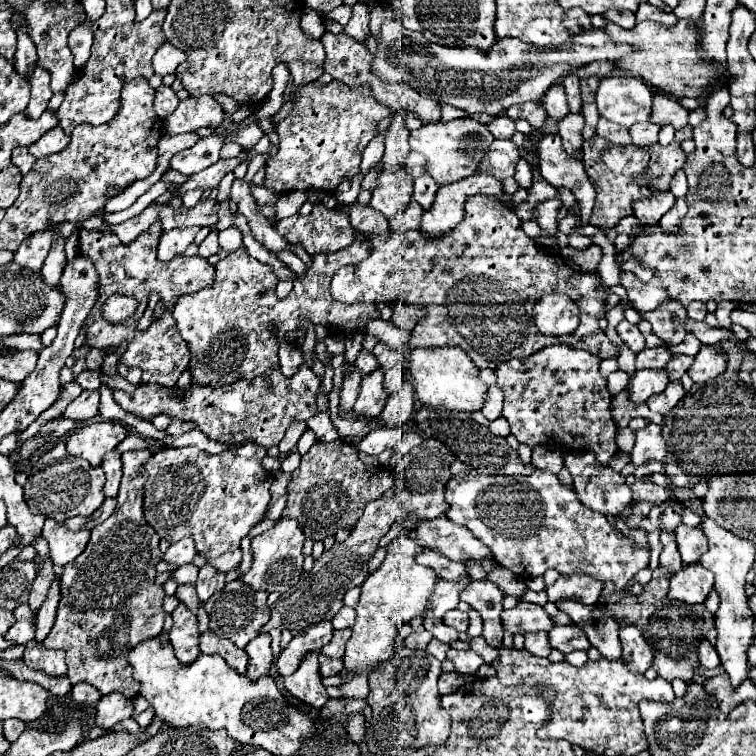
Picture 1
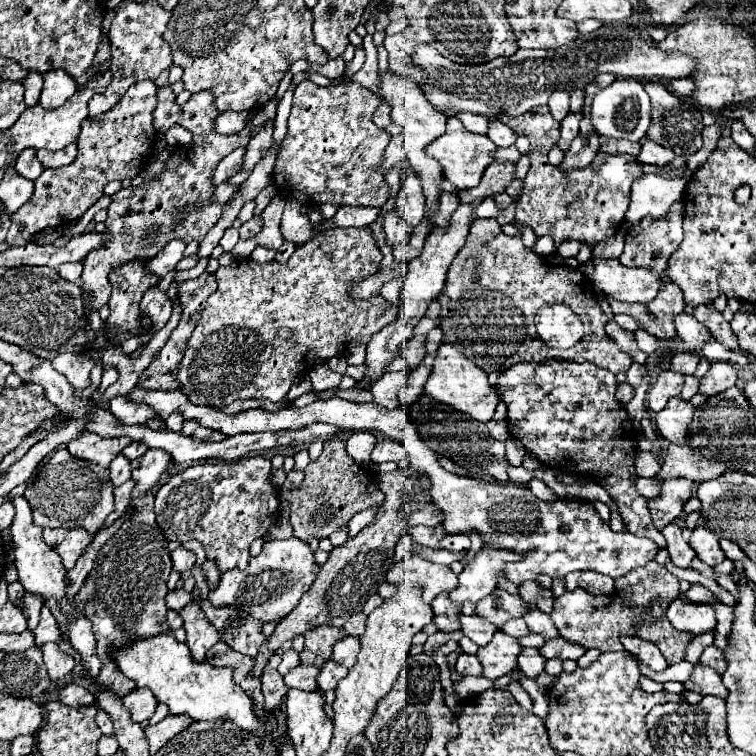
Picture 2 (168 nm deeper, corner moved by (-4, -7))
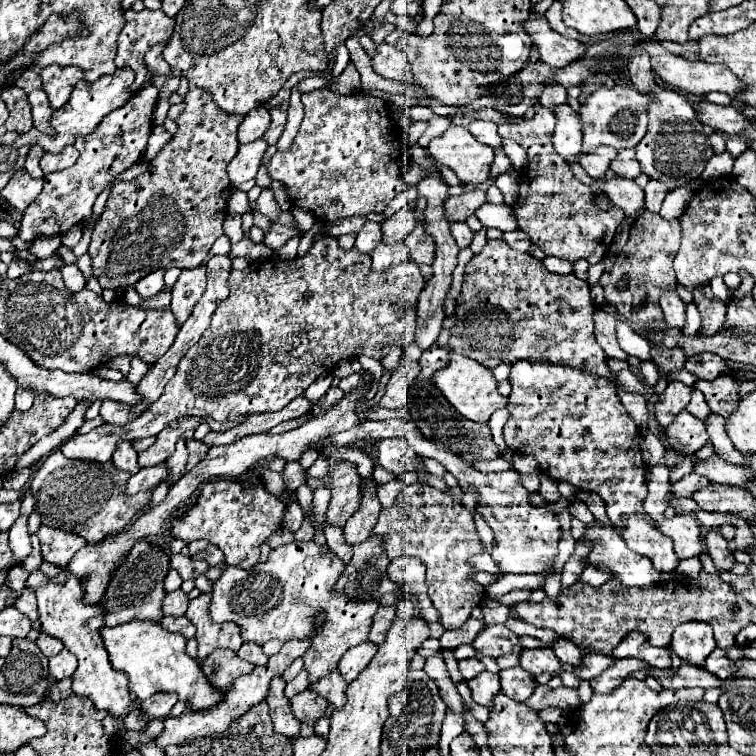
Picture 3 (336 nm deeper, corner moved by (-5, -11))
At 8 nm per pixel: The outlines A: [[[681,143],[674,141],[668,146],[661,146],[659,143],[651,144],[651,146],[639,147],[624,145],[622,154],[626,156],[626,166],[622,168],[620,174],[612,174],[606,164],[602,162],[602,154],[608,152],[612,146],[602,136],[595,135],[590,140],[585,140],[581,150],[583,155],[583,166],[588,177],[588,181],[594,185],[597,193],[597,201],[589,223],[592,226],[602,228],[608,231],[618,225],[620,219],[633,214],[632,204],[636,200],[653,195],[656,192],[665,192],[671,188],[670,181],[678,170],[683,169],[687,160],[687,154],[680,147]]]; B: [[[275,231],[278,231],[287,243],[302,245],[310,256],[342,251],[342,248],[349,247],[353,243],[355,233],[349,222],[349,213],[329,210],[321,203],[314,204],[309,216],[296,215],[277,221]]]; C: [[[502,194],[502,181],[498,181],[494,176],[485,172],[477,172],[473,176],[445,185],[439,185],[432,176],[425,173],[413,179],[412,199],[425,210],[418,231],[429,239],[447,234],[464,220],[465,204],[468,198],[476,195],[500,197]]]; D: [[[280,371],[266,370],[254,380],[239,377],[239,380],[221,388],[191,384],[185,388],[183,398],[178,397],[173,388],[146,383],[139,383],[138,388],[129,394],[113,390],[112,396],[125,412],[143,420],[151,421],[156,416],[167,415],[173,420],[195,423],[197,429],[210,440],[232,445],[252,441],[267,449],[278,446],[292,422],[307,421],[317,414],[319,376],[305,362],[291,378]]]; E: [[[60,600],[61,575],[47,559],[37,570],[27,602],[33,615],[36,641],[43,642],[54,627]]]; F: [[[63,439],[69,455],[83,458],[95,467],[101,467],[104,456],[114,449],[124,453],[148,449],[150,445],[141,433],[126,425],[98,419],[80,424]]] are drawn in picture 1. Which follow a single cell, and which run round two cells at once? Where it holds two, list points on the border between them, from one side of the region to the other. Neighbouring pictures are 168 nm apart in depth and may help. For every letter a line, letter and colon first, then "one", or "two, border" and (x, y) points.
A: one
B: one
C: two, border (440, 185), (435, 193), (433, 203), (425, 210)
D: one
E: two, border (58, 572), (54, 575), (45, 598), (38, 609), (36, 627)
F: two, border (132, 430), (122, 440), (115, 449)

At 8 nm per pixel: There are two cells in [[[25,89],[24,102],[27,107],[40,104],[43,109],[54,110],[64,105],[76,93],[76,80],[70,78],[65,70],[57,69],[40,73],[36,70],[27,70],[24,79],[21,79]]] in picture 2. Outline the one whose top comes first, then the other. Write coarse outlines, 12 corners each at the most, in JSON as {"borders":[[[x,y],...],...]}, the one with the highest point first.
{"borders":[[[65,70],[43,74],[38,104],[54,110],[71,99],[76,80]],[[27,70],[21,79],[27,107],[38,104],[43,73]]]}

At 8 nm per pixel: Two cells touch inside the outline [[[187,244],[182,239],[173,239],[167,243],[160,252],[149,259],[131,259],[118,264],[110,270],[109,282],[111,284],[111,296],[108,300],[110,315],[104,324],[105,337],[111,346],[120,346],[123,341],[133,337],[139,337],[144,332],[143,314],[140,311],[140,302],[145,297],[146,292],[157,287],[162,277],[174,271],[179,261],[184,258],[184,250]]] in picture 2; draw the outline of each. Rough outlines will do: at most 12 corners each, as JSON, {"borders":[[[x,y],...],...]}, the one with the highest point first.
{"borders":[[[173,239],[149,260],[149,272],[167,275],[184,258],[187,244]],[[131,259],[110,270],[111,346],[144,332],[140,302],[157,287],[149,259]]]}

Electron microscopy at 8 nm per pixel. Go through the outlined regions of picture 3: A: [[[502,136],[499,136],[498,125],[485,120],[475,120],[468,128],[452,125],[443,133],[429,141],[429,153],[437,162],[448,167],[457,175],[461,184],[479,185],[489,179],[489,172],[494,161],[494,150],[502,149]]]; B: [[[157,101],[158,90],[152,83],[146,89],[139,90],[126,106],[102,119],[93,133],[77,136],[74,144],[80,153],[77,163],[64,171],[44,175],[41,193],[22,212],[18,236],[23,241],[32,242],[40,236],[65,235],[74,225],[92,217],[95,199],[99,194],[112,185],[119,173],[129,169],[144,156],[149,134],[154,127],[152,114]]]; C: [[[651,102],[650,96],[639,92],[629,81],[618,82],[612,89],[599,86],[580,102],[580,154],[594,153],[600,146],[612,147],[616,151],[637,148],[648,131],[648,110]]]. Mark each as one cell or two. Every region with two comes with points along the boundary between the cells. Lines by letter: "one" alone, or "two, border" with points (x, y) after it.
A: two, border (468, 128), (476, 138), (494, 149)
B: one
C: one

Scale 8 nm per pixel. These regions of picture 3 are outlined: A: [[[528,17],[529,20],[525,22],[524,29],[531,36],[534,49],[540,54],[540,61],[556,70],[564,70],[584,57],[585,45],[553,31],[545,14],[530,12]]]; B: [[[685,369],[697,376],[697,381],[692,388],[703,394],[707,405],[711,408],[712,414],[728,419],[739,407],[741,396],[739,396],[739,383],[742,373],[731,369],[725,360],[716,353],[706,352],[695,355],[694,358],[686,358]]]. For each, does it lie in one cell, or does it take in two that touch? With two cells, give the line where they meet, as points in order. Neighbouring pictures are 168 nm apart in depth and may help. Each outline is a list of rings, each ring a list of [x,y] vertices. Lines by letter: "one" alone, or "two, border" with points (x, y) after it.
A: one
B: two, border (698, 378), (713, 380), (718, 377), (729, 376), (737, 381)

